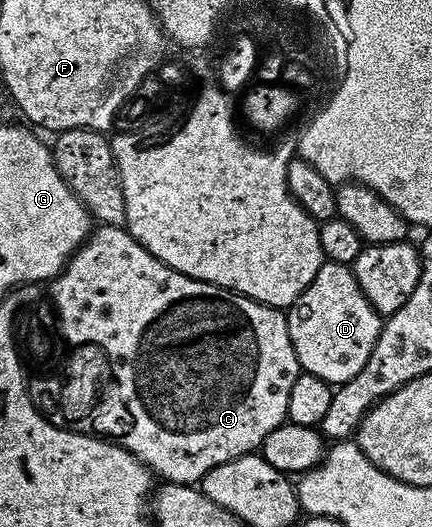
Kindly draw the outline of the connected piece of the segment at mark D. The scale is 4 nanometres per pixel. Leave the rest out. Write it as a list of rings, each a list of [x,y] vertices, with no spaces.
[[[327,261],[318,269],[318,273],[314,273],[314,281],[306,285],[298,301],[294,301],[292,306],[287,308],[286,314],[290,341],[294,345],[294,353],[300,362],[301,372],[325,379],[327,383],[333,385],[350,381],[358,373],[362,373],[362,365],[366,365],[382,326],[382,316],[373,309],[370,301],[366,301],[351,266]]]

